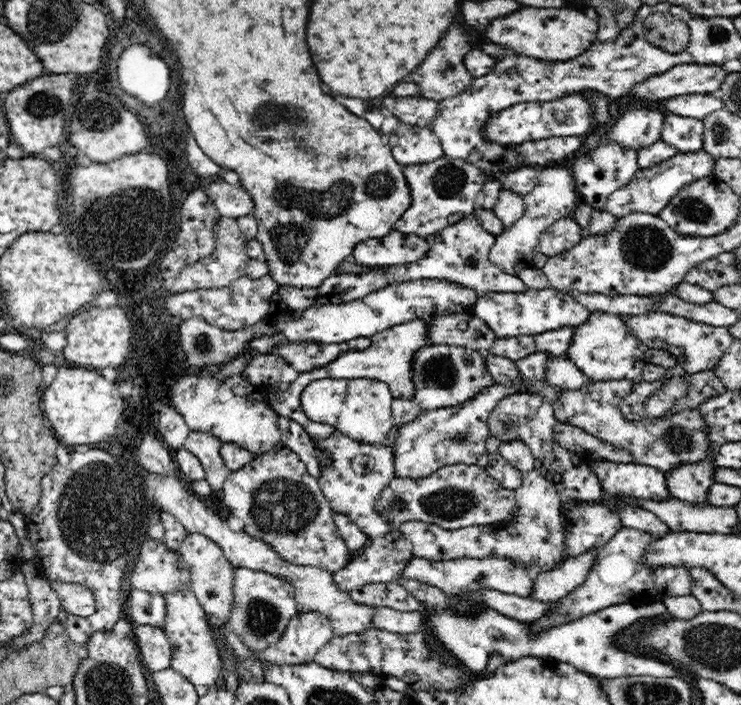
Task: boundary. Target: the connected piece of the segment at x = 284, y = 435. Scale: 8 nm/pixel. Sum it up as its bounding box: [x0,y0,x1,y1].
[277,416,321,480]

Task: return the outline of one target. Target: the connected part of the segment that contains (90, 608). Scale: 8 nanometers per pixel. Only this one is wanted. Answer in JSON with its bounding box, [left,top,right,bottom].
[47,578,96,616]

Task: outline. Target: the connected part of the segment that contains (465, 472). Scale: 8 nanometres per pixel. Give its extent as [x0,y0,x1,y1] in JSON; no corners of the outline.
[375,464,515,530]

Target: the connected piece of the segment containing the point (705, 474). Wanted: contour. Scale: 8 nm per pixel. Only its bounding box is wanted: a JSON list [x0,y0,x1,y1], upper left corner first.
[666,462,714,505]

